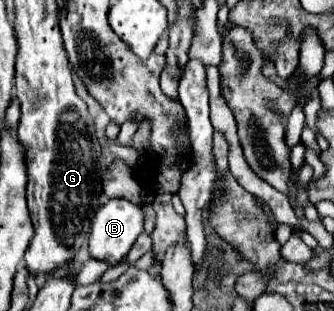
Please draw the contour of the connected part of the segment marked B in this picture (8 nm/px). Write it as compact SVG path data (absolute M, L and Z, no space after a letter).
M109 200L101 206L93 218L91 234L89 234L89 256L107 264L119 264L127 252L131 250L137 236L143 232L143 210L127 200Z

